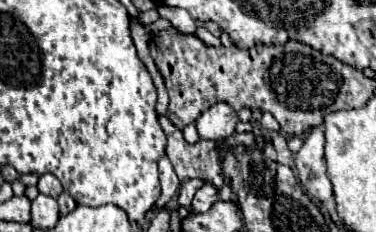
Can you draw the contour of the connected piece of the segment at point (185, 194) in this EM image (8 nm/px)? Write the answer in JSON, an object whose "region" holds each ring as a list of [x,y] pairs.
{"region":[[[188,180],[188,182],[184,182],[182,188],[180,188],[178,206],[186,206],[186,208],[190,208],[190,200],[194,198],[196,190],[198,190],[202,184],[206,184],[206,182],[204,182],[204,180]]]}

